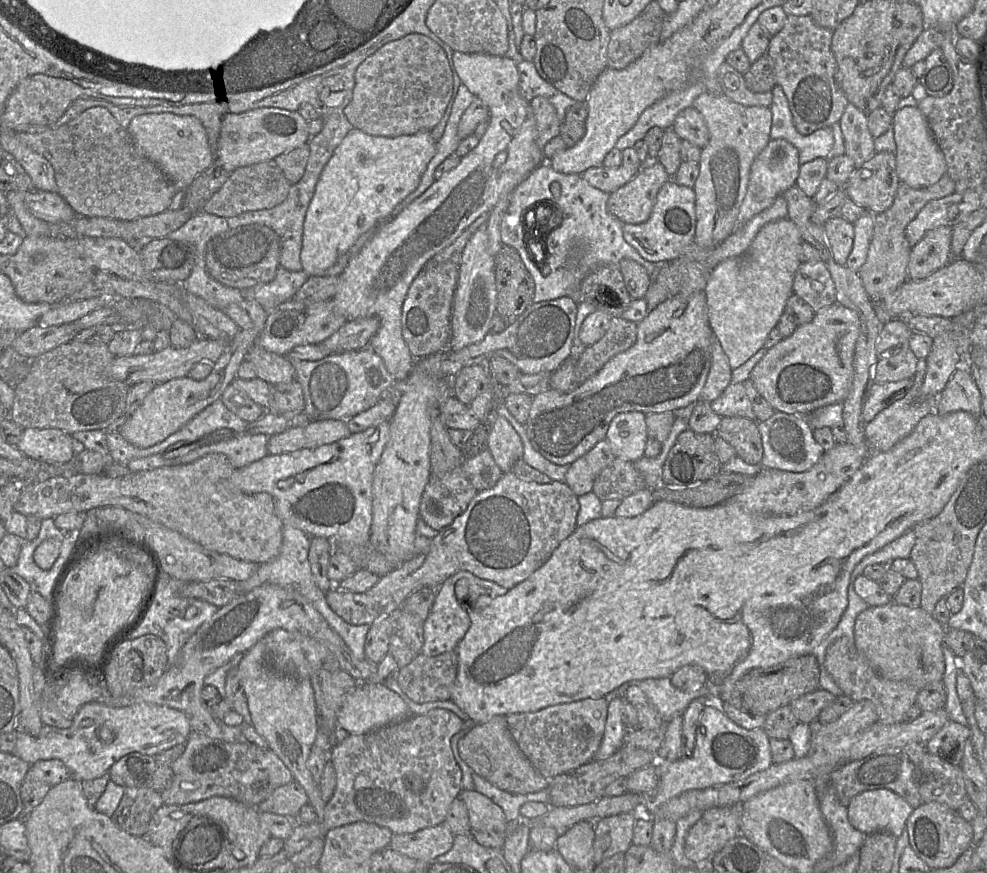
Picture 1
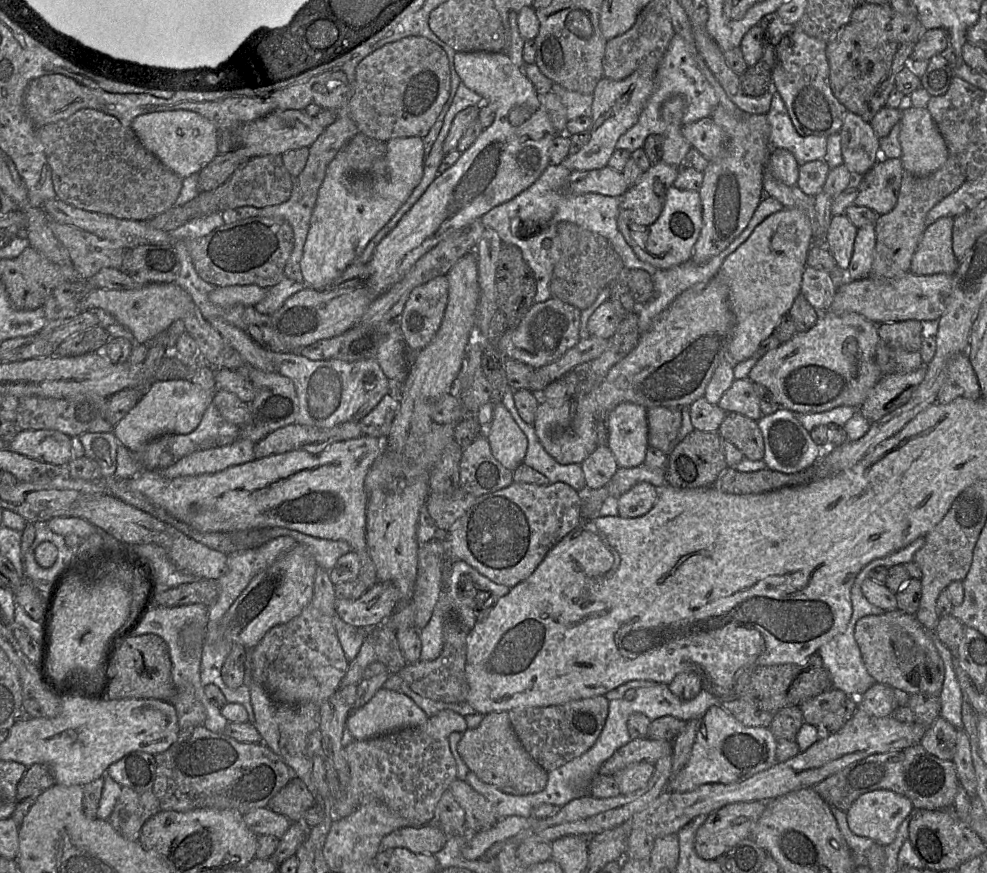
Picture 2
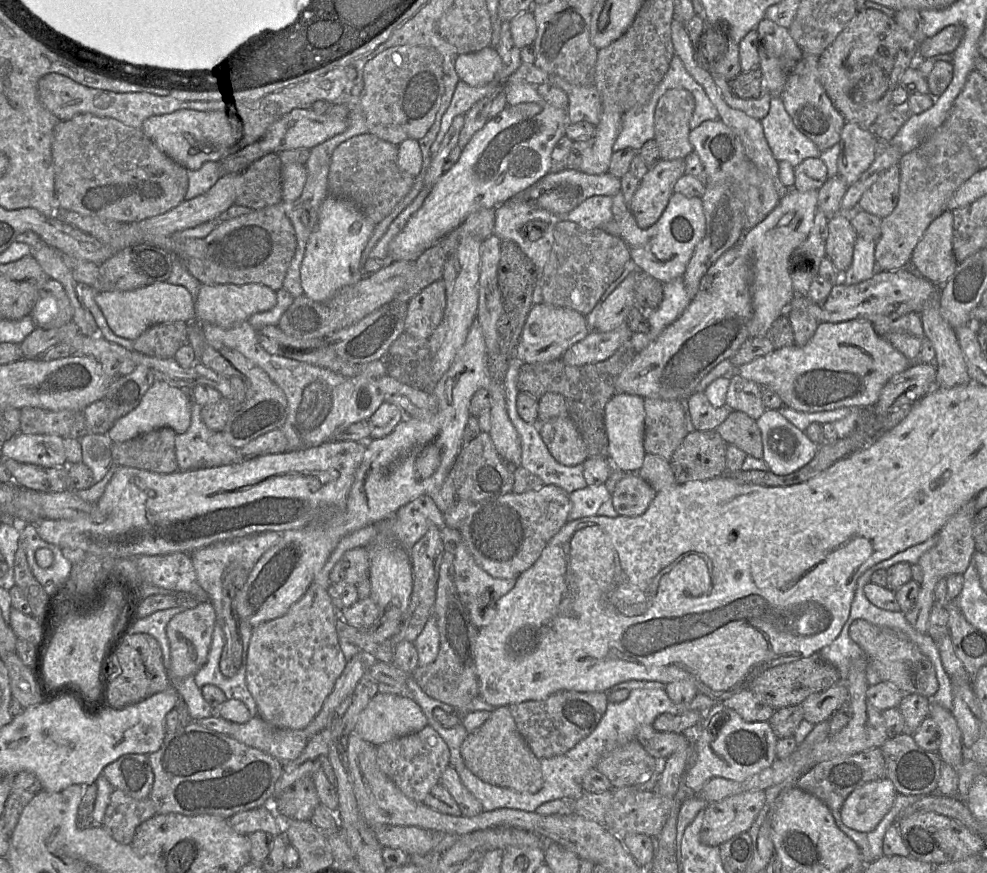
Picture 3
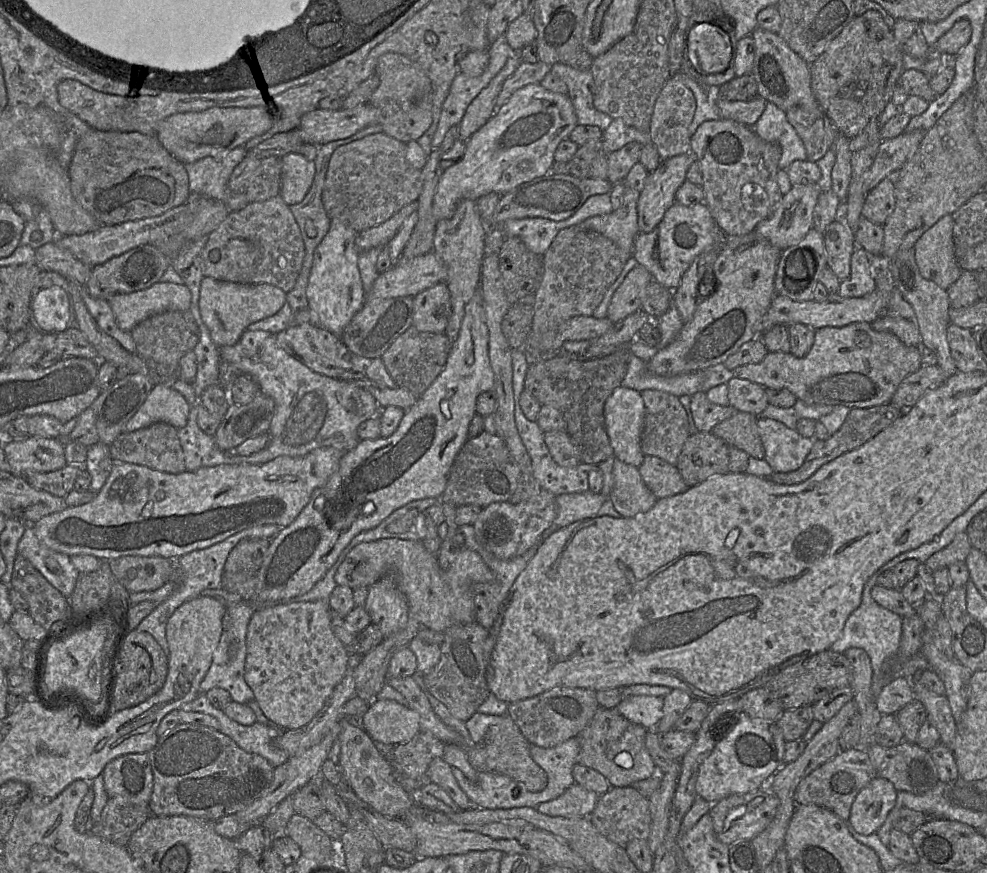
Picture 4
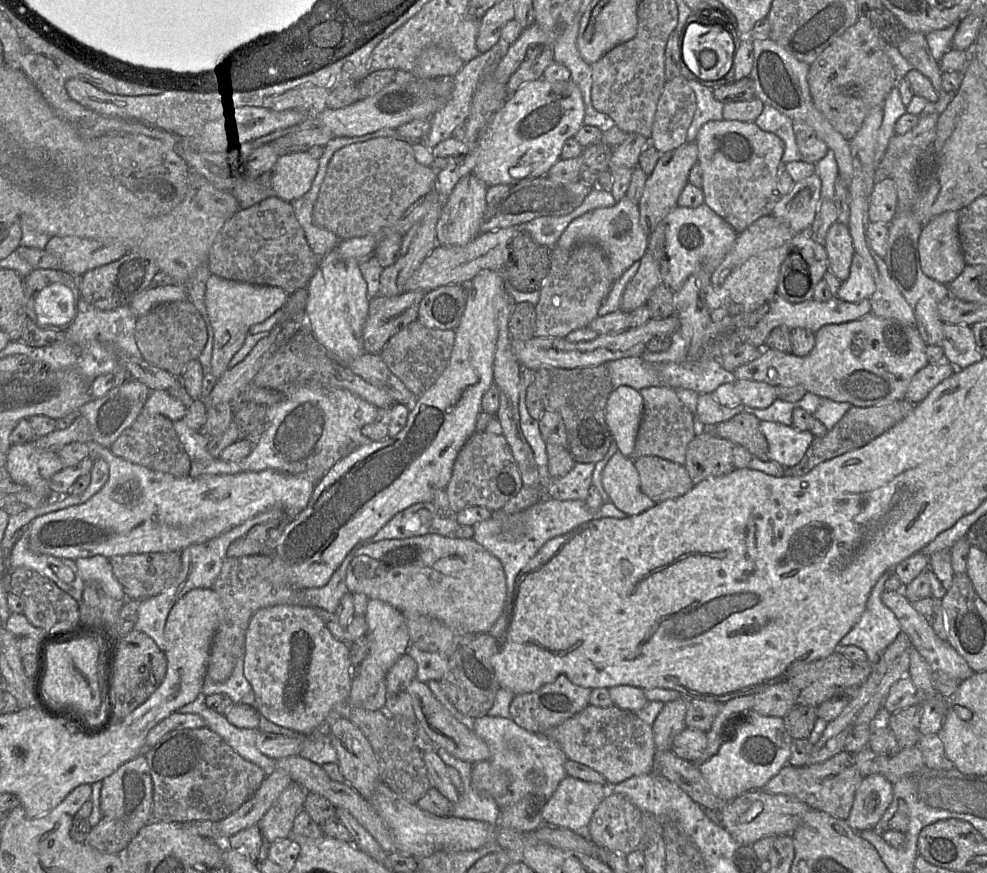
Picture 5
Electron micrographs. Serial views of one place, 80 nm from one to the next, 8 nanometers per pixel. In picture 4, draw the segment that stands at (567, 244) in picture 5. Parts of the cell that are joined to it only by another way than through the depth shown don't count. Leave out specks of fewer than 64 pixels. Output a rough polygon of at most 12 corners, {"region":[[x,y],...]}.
{"region":[[626,189],[618,209],[578,226],[631,253],[640,192]]}

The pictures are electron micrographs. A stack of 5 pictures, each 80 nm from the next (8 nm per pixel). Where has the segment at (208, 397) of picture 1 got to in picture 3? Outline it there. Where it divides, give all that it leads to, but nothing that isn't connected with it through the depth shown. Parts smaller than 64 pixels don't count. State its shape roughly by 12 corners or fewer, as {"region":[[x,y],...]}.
{"region":[[155,380],[106,435],[121,443],[159,428],[190,426],[181,389]]}

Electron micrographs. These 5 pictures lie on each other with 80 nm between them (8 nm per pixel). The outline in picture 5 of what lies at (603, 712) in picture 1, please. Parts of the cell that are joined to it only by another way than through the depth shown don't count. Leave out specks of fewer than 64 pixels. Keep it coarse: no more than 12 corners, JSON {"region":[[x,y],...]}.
{"region":[[565,675],[514,697],[510,718],[545,735],[589,705]]}

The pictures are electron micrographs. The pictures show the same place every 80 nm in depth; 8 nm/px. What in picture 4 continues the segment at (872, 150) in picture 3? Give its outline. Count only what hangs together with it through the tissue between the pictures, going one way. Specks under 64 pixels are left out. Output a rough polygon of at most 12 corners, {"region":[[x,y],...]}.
{"region":[[850,139],[834,141],[832,191],[844,203],[851,181]]}

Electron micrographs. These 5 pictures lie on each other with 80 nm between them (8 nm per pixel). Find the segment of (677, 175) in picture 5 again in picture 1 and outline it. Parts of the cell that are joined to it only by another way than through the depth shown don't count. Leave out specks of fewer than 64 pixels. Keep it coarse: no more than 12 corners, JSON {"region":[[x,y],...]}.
{"region":[[658,161],[643,164],[609,194],[622,223],[647,221],[669,179]]}

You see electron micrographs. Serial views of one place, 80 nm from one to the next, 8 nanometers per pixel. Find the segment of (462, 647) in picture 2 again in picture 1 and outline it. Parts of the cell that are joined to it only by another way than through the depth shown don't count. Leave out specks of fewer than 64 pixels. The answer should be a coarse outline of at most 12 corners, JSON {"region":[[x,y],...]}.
{"region":[[456,649],[417,656],[397,673],[416,703],[451,700]]}

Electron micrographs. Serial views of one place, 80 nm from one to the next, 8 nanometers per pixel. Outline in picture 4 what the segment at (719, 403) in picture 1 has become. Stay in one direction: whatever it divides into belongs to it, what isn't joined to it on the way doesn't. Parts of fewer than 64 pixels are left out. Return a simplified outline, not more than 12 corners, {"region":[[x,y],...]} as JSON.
{"region":[[734,376],[729,405],[758,416],[769,405],[765,388]]}

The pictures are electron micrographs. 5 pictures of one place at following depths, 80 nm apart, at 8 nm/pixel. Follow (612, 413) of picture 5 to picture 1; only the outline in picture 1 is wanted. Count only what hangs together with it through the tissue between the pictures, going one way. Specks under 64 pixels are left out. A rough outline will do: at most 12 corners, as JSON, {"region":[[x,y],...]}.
{"region":[[617,414],[606,439],[615,457],[644,456],[646,415]]}

